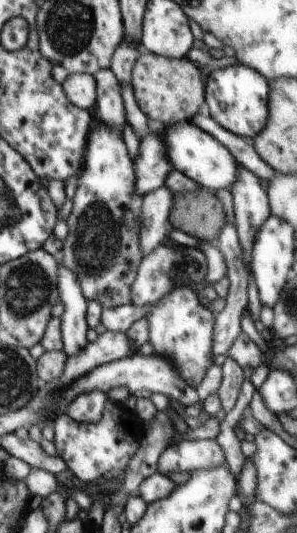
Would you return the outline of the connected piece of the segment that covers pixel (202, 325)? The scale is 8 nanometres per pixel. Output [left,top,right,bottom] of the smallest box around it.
[145,287,215,388]

